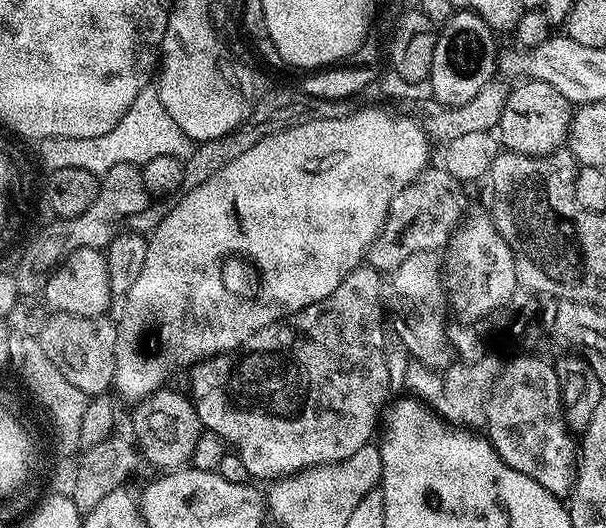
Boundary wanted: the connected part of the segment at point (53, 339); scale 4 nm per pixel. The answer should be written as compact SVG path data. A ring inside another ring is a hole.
M51 313L40 339L45 357L53 362L64 380L88 396L102 396L114 385L118 359L118 327L110 316L85 318L71 314Z

